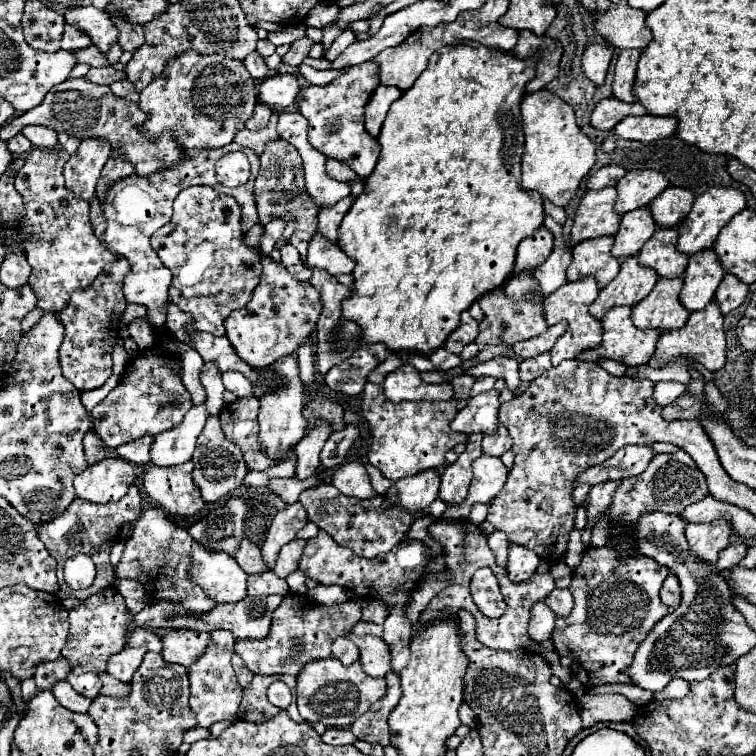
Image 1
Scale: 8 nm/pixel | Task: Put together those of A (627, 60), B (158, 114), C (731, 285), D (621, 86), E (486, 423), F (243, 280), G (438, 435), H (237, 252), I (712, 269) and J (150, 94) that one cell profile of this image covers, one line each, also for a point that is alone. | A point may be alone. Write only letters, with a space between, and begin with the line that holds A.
A D
B J
C
E
F H
G
I

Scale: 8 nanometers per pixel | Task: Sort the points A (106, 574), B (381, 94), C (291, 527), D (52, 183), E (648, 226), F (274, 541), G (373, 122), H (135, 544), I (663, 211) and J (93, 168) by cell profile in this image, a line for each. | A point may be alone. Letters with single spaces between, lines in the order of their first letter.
A
B G
C F
D
E
H
I
J

